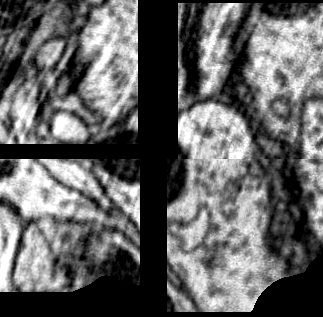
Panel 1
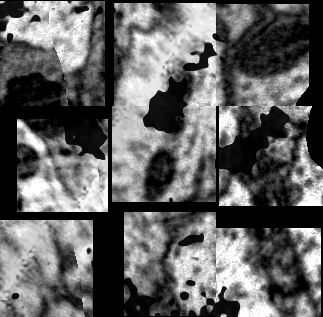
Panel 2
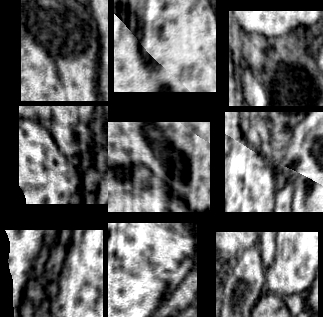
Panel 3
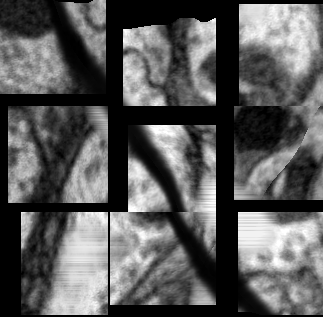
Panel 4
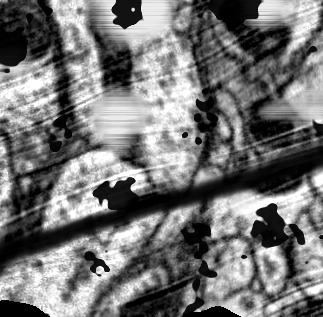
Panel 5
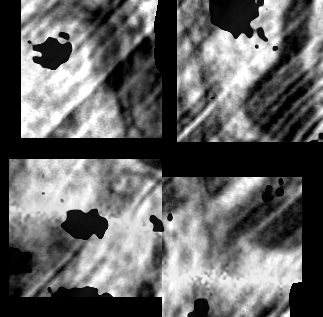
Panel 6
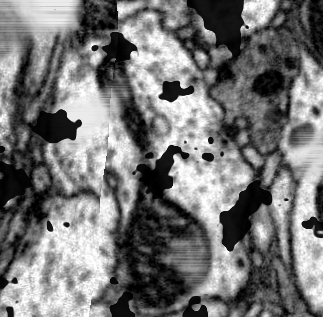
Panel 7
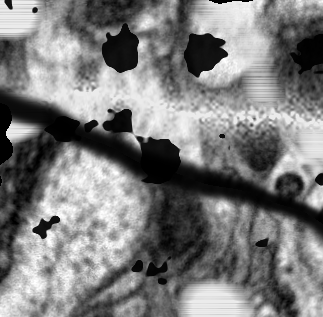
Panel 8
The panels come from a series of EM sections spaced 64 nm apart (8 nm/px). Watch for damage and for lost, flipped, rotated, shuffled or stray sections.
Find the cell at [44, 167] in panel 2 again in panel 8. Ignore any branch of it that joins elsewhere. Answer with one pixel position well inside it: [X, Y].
[298, 169]

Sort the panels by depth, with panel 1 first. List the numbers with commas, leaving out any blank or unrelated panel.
1, 5, 4, 3, 2, 8, 6, 7

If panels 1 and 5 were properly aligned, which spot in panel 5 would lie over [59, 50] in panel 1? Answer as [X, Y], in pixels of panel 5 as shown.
[220, 101]

